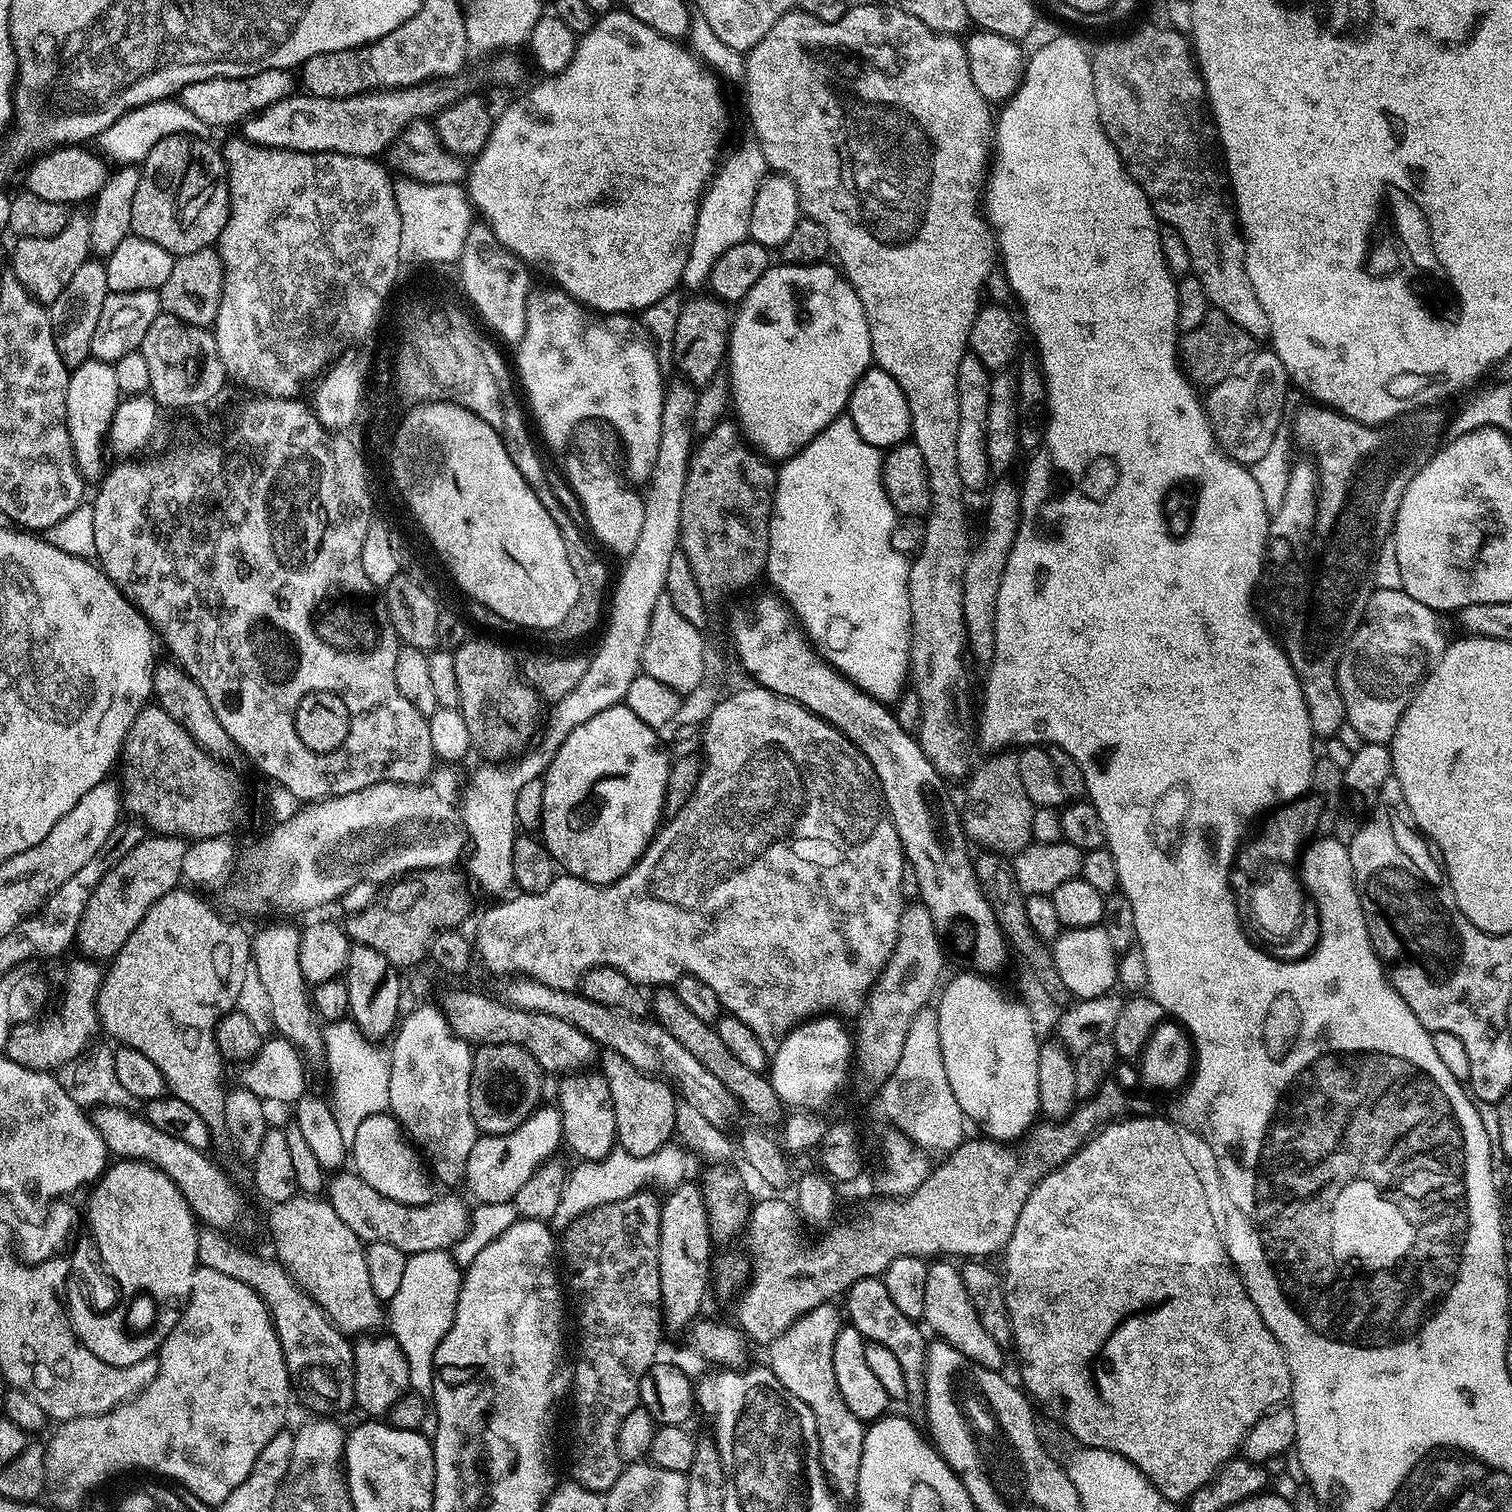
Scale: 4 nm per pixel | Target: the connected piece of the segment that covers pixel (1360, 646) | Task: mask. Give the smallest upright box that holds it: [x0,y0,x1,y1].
[1338,587,1449,744]

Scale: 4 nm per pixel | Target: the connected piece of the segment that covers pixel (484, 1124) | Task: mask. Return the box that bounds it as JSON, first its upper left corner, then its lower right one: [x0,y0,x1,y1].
[470,1044,546,1136]

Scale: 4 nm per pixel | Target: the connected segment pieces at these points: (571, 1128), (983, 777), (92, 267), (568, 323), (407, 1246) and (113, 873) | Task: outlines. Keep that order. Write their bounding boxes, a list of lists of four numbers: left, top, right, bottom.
[[560,1074,617,1161],[962,750,1034,854],[48,258,109,370],[514,286,666,481],[326,1170,469,1254],[76,834,188,962]]

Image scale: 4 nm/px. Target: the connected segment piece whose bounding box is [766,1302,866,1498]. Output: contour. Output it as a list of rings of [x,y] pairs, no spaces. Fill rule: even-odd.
[[[829,1302],[810,1310],[804,1316],[799,1316],[781,1336],[767,1345],[767,1367],[778,1378],[778,1382],[787,1392],[794,1394],[794,1398],[802,1398],[806,1406],[810,1406],[810,1414],[814,1414],[816,1437],[820,1447],[820,1466],[824,1471],[824,1479],[830,1485],[837,1497],[855,1497],[858,1482],[858,1466],[862,1466],[862,1442],[866,1431],[865,1421],[858,1419],[846,1406],[842,1394],[838,1390],[838,1382],[834,1379],[834,1338],[842,1327],[842,1312],[836,1309],[835,1303]]]

